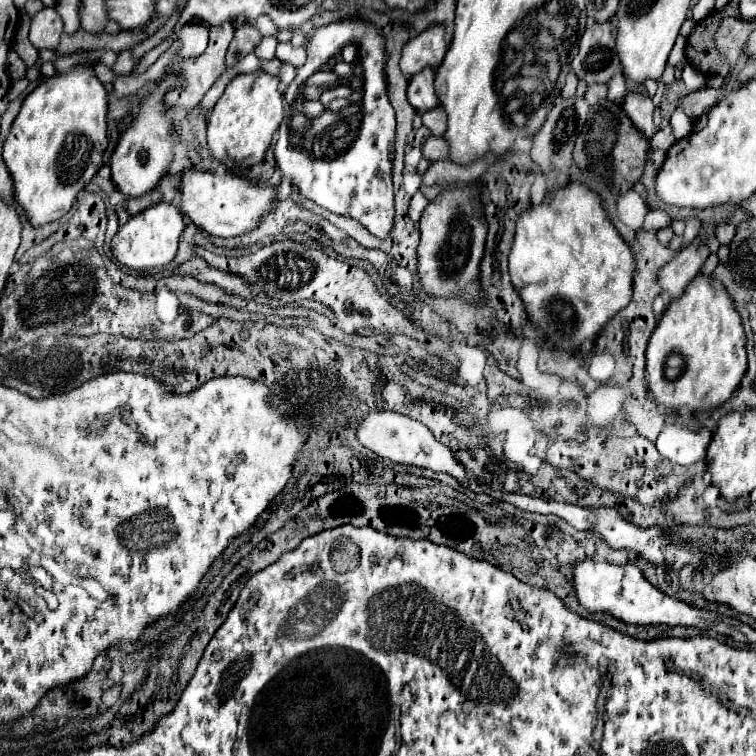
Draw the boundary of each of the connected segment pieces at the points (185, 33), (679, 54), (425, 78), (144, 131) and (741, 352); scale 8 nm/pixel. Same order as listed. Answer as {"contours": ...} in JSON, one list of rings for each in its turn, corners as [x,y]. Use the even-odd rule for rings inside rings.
{"contours":[[[[187,23],[184,26],[181,27],[181,33],[177,35],[177,39],[183,39],[180,55],[184,59],[197,57],[208,46],[209,28],[194,23]]],[[[679,35],[675,47],[673,47],[671,55],[669,55],[669,65],[677,65],[683,57],[685,57],[685,39],[683,39],[683,35]]],[[[423,69],[421,73],[413,75],[407,87],[407,99],[417,111],[429,111],[439,105],[435,89],[433,89],[433,69]]],[[[165,77],[155,85],[155,89],[143,99],[133,125],[125,131],[123,139],[119,139],[115,155],[111,155],[111,179],[115,177],[115,185],[125,197],[139,197],[155,189],[171,165],[175,141],[171,119],[167,117],[167,107],[163,105],[163,95],[177,83],[179,81],[175,77]]],[[[697,275],[693,279],[693,283],[687,287],[687,291],[675,303],[671,303],[667,307],[665,315],[661,317],[661,321],[657,323],[657,327],[651,335],[651,343],[647,345],[649,391],[653,393],[657,405],[661,405],[669,411],[679,411],[683,407],[687,407],[693,413],[713,411],[731,397],[731,393],[739,387],[745,371],[747,371],[747,353],[745,353],[745,331],[741,325],[741,317],[735,311],[735,305],[731,301],[729,293],[725,291],[725,287],[719,281]],[[673,353],[683,357],[685,367],[683,367],[683,373],[675,381],[669,381],[665,377],[665,361]]]]}

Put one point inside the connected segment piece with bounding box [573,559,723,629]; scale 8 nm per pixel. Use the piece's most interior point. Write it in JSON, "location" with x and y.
{"location":[621,591]}

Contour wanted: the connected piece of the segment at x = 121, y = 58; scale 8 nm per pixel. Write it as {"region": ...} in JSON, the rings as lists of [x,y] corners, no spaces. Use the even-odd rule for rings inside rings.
{"region":[[[125,50],[118,54],[117,61],[112,69],[116,75],[125,75],[134,69],[134,59],[131,50]]]}

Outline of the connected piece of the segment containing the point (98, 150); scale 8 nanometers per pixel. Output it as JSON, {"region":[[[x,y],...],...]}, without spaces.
{"region":[[[77,67],[69,73],[63,73],[63,75],[53,75],[49,79],[45,79],[33,93],[29,93],[21,105],[21,111],[19,115],[15,117],[13,125],[11,125],[11,131],[3,143],[3,159],[5,159],[5,165],[7,169],[11,171],[11,177],[13,177],[13,197],[15,201],[25,209],[27,213],[27,219],[39,227],[39,225],[45,225],[45,223],[51,223],[51,221],[57,221],[61,219],[75,203],[77,199],[77,193],[83,191],[87,187],[87,183],[91,181],[91,177],[99,171],[99,167],[103,165],[103,153],[107,149],[107,91],[105,87],[101,85],[101,81],[95,77],[95,73],[89,69],[89,67]]]}

